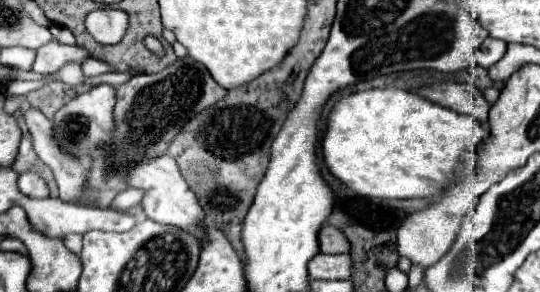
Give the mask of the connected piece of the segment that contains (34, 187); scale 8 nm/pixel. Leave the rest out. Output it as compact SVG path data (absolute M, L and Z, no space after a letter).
M22 172L18 178L18 186L22 188L24 196L30 198L46 198L48 196L48 186L44 178L36 172Z

